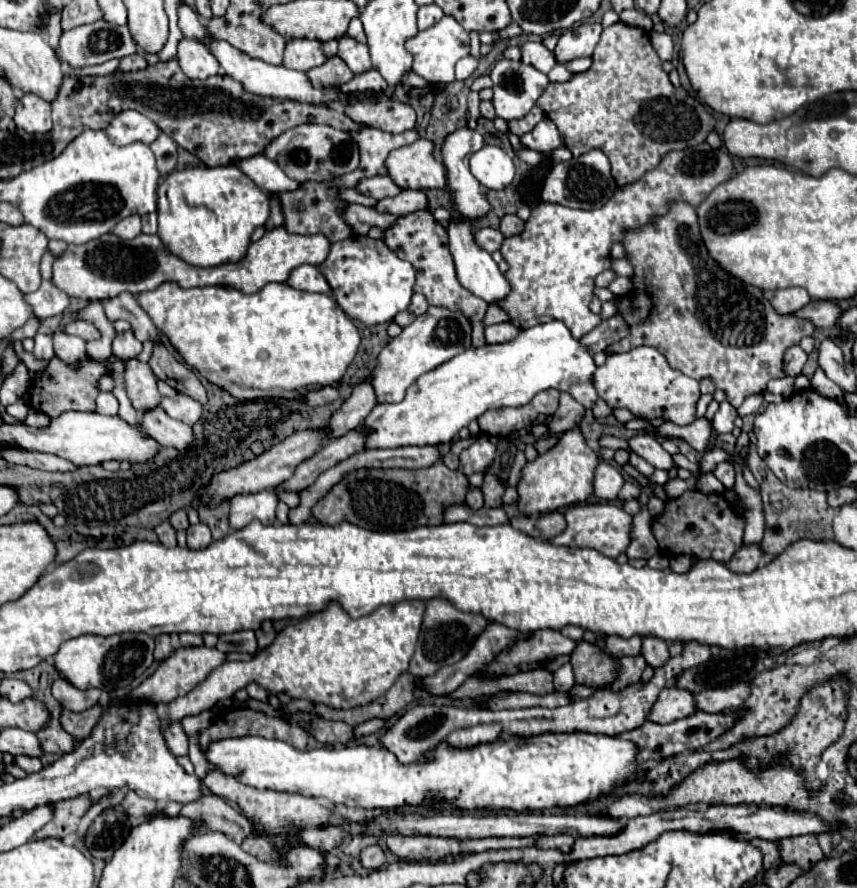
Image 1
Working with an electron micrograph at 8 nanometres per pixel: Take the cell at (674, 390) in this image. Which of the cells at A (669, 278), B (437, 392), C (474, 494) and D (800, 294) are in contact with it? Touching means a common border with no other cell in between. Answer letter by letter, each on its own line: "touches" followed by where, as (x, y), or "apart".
A: touches (661, 355)
B: touches (593, 383)
C: apart
D: apart

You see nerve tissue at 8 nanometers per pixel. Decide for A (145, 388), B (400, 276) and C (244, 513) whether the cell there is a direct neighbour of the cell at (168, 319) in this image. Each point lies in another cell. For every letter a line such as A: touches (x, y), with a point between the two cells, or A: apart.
A: apart
B: touches (341, 308)
C: apart

